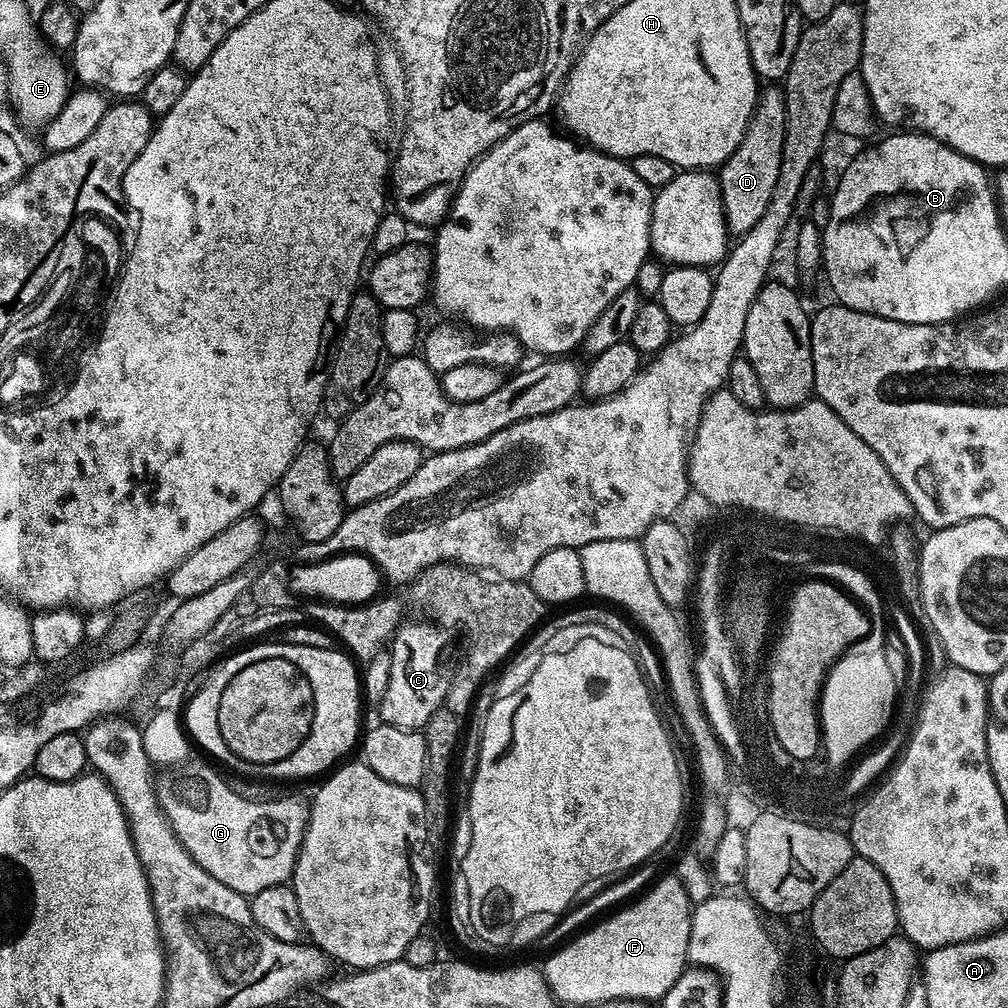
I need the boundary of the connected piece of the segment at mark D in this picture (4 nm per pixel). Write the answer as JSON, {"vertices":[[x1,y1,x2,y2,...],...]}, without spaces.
{"vertices":[[779,87,763,89,747,135,726,163,719,165,720,193,724,199,724,217,728,231,745,234,758,222,770,206,780,169,784,167,784,146,788,134,788,107]]}

